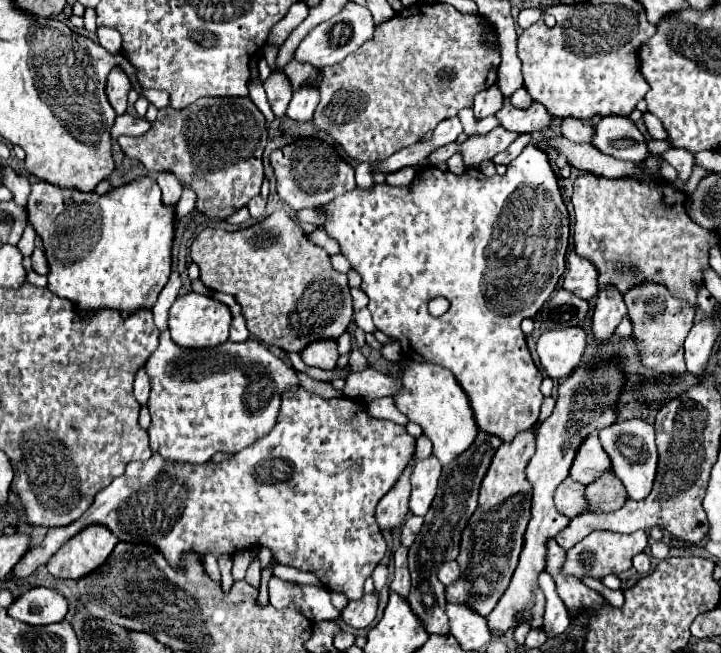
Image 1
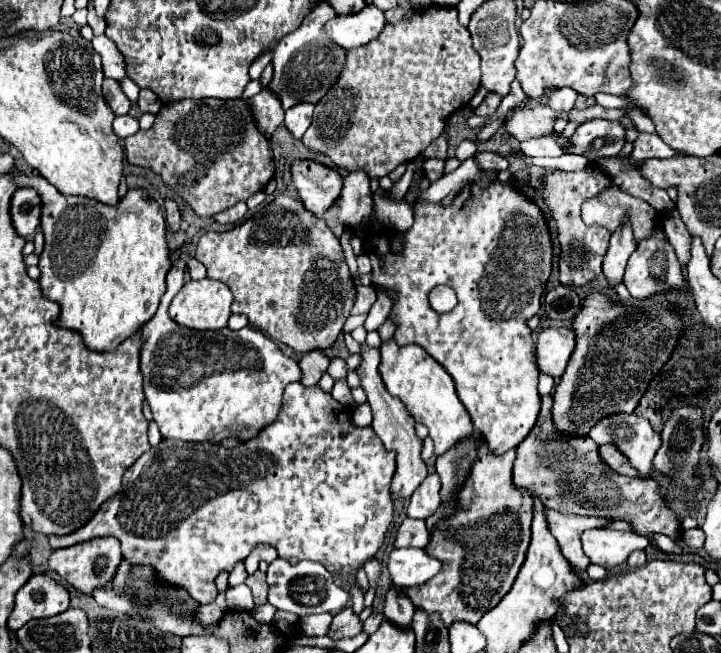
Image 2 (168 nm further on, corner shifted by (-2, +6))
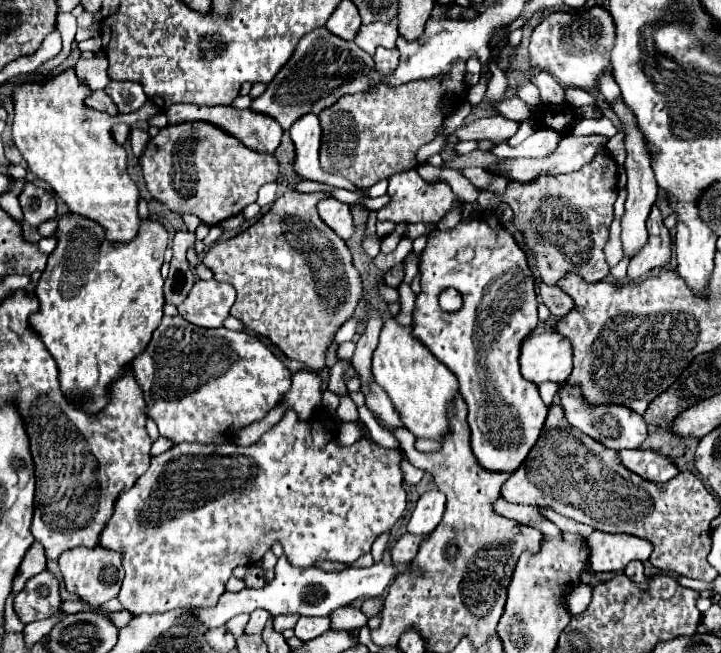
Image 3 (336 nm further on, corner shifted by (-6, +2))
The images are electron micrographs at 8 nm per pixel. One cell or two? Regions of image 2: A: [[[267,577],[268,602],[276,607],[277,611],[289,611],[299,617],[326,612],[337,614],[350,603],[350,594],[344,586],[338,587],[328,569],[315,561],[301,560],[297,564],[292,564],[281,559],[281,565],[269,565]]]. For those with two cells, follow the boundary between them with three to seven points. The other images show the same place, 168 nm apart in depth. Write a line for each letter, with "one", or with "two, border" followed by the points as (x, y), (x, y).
A: one

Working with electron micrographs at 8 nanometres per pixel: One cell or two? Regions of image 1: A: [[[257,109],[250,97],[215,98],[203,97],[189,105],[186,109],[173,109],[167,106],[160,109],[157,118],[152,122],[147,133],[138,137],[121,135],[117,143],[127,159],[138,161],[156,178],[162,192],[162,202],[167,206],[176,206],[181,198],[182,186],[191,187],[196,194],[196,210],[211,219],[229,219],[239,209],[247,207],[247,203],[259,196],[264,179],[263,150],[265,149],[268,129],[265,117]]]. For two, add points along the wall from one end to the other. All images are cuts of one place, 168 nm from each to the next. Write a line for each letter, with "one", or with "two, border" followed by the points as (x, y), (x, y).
A: two, border (154, 174), (157, 171), (169, 170), (182, 185)

